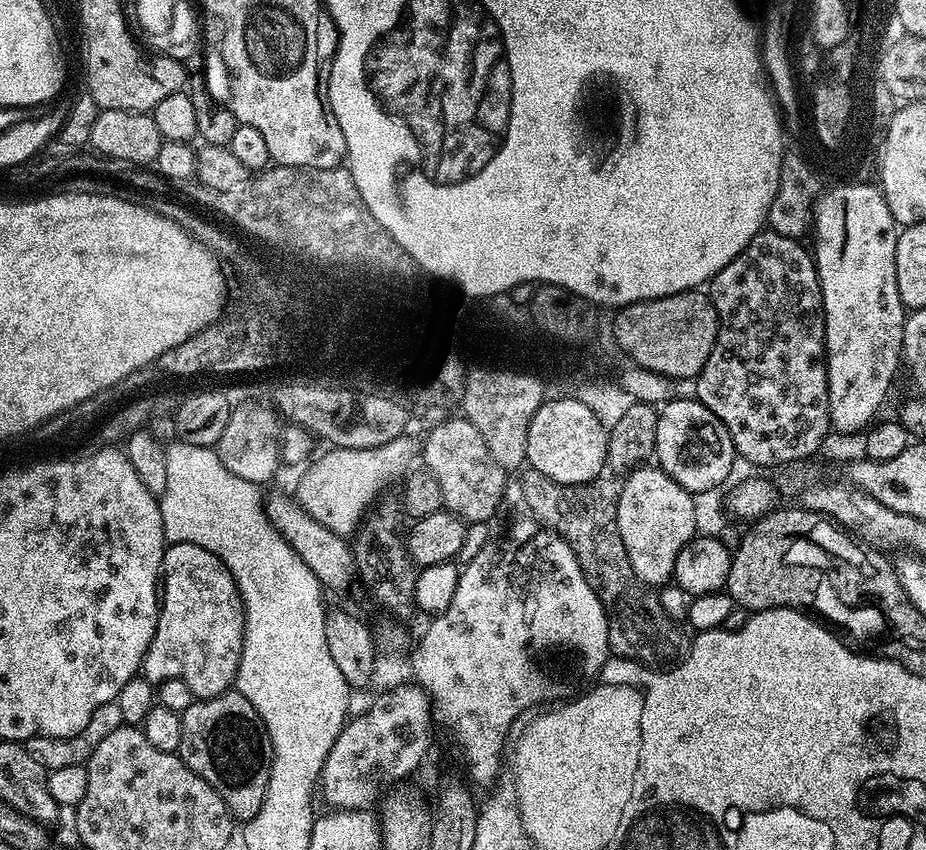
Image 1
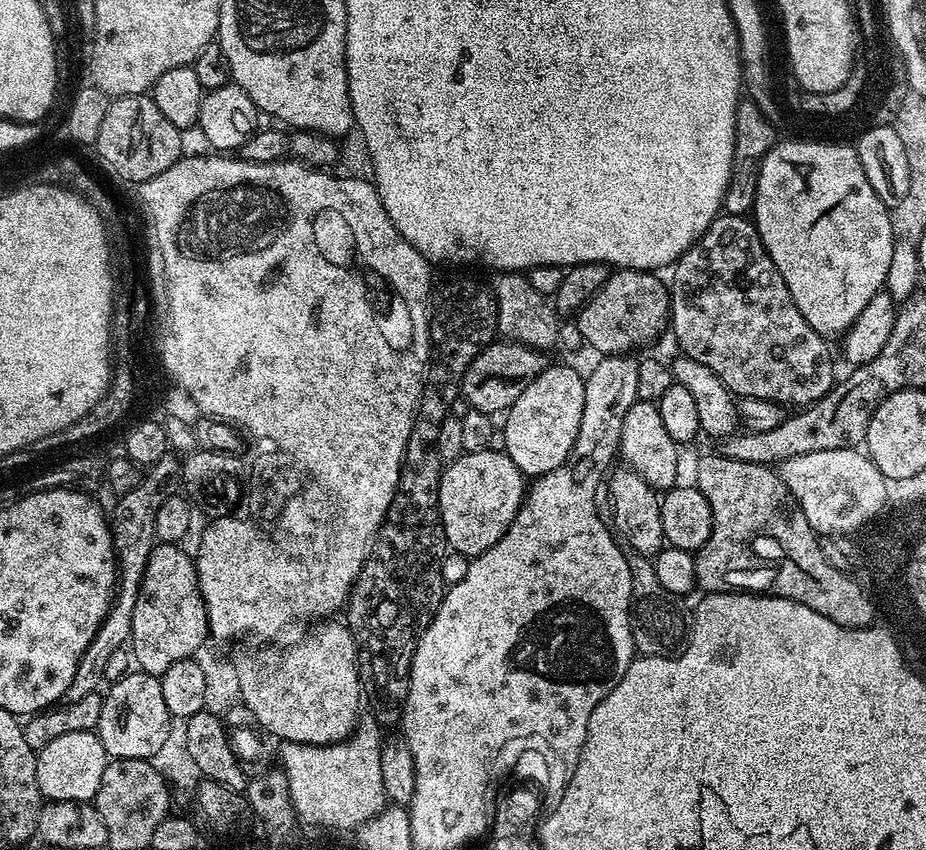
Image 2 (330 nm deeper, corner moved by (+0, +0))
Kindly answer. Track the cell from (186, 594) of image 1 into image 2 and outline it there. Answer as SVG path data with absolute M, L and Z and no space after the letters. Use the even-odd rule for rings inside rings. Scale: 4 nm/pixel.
M157 543L146 562L138 602L134 602L132 659L139 671L152 676L160 677L174 662L195 657L210 636L206 606L196 577L196 562L182 549L180 544Z

